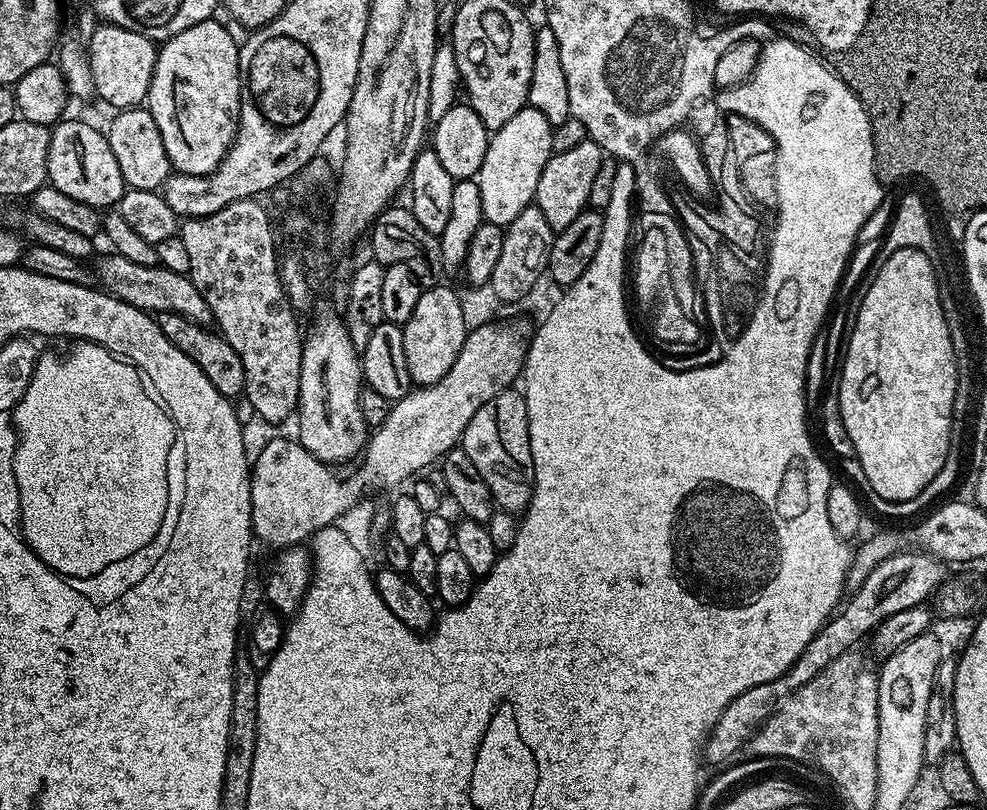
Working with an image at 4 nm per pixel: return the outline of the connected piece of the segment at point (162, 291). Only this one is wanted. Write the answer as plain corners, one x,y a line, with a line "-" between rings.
107,254
94,264
94,271
99,287
109,296
118,298
135,308
141,308
149,314
173,312
190,318
190,322
205,326
213,323
212,311
202,298
198,286
194,286
191,276
174,274
174,270
166,270
161,264
154,266
138,266
138,262
130,262
130,258
122,258
115,254

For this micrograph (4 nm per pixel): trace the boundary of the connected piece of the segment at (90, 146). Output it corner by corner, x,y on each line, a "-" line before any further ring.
64,118
51,129
50,154
48,155
48,184
78,198
101,210
119,205
126,191
122,170
114,159
114,150
110,150
107,135
80,120

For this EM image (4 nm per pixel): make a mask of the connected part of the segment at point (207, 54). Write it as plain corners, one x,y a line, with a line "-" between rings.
203,20
182,30
182,34
163,41
150,78
147,110
154,114
154,123
162,133
162,146
166,146
173,169
185,176
205,176
216,171
236,137
236,125
240,119
240,44
218,20

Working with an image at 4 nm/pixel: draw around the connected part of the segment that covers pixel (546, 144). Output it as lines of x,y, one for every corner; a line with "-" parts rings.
525,106
501,129
491,133
480,175
475,177
482,194
482,214
487,223
506,226
535,201
538,178
542,178
542,170
546,170
546,162
553,154
553,127
546,122
546,114

